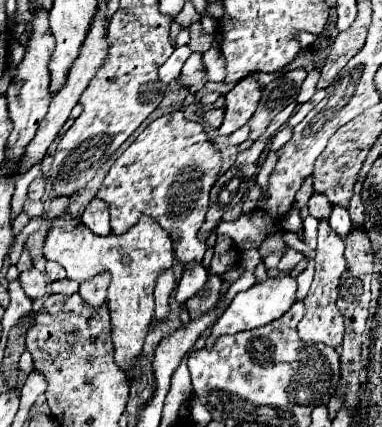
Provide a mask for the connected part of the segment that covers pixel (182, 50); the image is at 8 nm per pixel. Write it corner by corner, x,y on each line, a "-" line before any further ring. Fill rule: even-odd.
184,45
184,47
176,47
174,53
168,57
168,61
160,67
160,81
168,85
170,81
178,79
180,71
182,71
182,65
184,65
186,59
190,57
190,53
192,53
192,51
190,51
188,45

